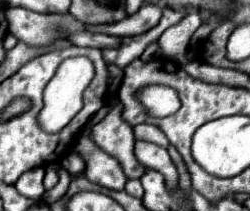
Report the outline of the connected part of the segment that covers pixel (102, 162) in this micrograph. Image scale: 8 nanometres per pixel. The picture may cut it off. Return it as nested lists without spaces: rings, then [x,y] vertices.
[[[83,129],[77,137],[73,152],[81,154],[85,159],[85,177],[89,181],[117,191],[125,187],[127,177],[121,169],[121,163],[100,149],[89,137],[87,129]]]

